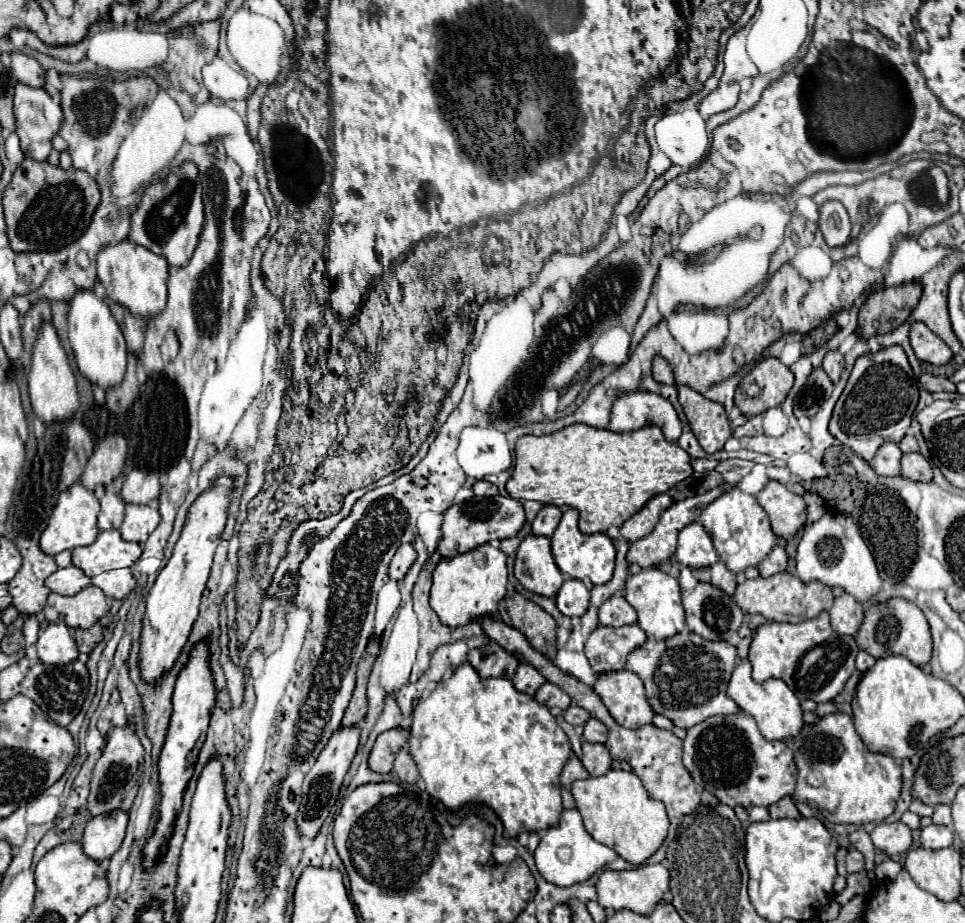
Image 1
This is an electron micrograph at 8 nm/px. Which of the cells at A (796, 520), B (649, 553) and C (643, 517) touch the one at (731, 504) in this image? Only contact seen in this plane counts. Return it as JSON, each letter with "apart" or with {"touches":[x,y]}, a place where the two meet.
{"A":{"touches":[768,517]},"B":{"touches":[713,501]},"C":"apart"}

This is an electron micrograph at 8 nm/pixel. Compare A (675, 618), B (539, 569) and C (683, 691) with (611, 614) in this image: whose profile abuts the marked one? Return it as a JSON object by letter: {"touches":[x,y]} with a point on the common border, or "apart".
{"A":{"touches":[632,607]},"B":"apart","C":"apart"}

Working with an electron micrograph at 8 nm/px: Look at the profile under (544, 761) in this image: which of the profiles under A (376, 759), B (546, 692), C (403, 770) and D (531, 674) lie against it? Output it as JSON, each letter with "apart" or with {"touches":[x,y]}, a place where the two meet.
{"A":{"touches":[408,738]},"B":{"touches":[542,704]},"C":{"touches":[414,762]},"D":{"touches":[520,691]}}

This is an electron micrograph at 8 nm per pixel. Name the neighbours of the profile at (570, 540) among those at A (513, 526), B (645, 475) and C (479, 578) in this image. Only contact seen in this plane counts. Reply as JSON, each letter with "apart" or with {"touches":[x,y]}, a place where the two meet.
{"A":"apart","B":{"touches":[578,522]},"C":"apart"}

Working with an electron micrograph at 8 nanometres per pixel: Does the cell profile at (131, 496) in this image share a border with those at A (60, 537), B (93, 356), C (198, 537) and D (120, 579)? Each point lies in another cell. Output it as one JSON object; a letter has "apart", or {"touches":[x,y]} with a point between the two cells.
{"A":"apart","B":"apart","C":"apart","D":"apart"}

